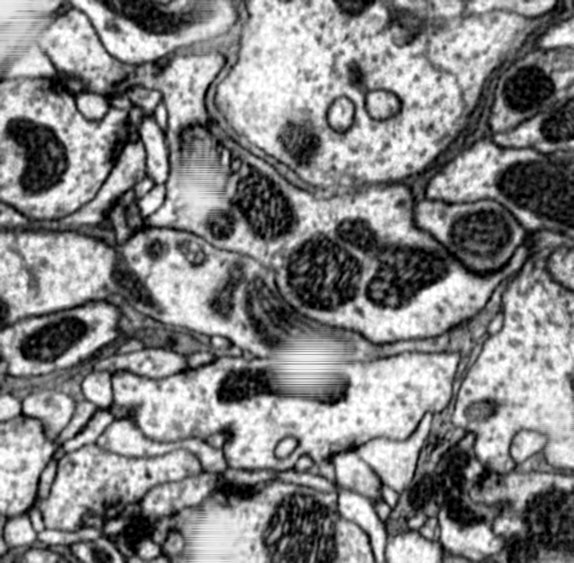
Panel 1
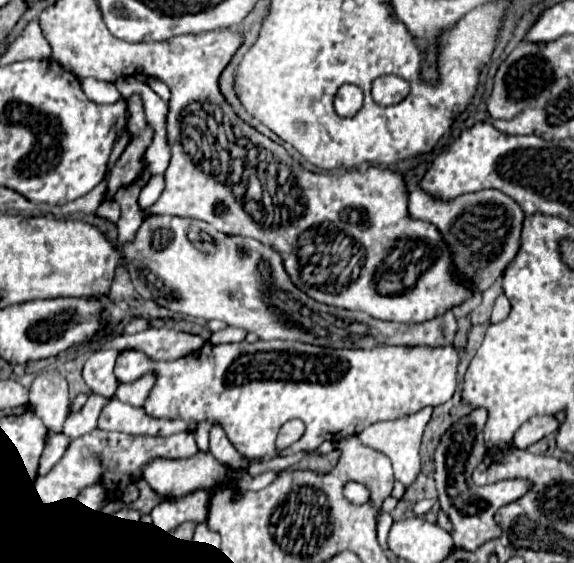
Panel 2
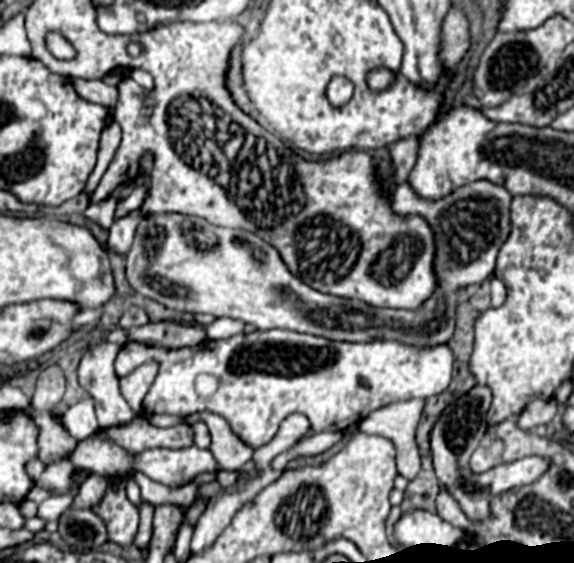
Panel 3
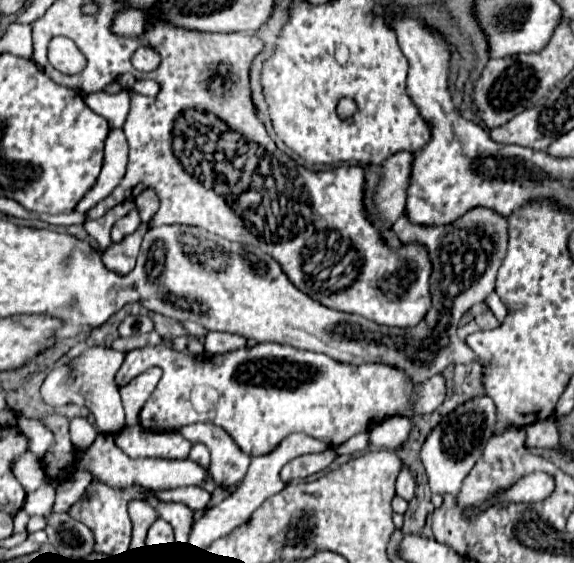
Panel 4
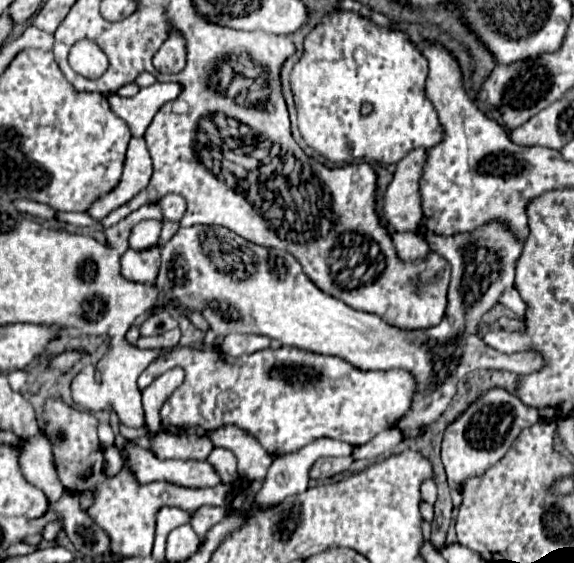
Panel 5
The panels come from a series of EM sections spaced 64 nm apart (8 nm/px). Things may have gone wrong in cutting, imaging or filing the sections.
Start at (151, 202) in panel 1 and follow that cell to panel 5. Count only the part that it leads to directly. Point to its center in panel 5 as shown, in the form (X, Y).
(146, 234)

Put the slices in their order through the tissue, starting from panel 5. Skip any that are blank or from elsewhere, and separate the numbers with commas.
5, 4, 3, 2, 1

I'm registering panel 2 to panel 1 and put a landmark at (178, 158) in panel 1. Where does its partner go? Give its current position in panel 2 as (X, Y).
(182, 142)

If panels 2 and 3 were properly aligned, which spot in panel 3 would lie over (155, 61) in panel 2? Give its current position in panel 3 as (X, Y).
(143, 58)

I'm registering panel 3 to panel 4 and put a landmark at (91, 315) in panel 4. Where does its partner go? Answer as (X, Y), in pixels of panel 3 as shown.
(91, 304)

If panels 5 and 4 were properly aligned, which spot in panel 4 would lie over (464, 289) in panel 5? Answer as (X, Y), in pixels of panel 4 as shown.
(443, 289)

